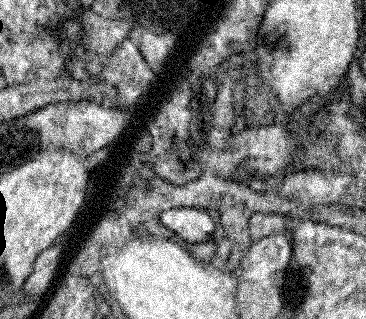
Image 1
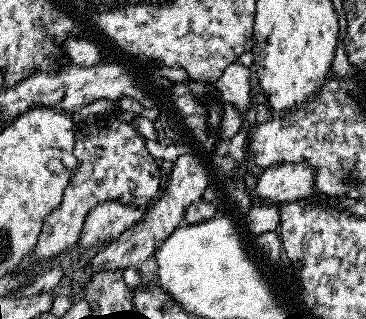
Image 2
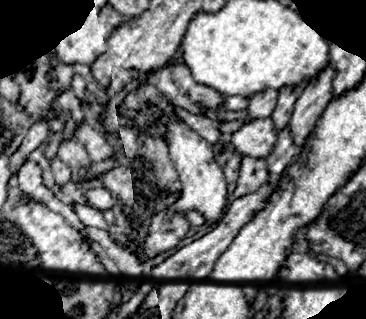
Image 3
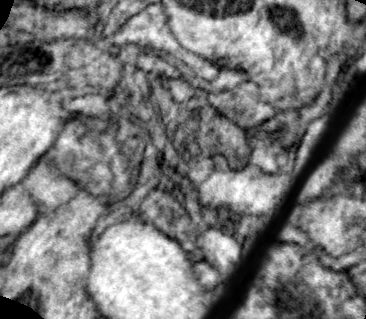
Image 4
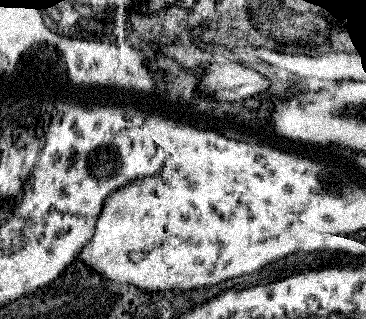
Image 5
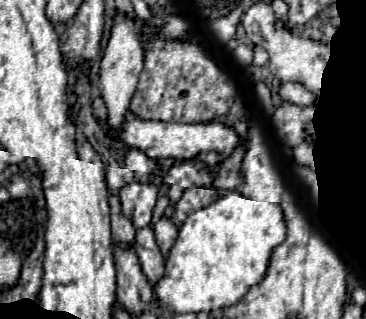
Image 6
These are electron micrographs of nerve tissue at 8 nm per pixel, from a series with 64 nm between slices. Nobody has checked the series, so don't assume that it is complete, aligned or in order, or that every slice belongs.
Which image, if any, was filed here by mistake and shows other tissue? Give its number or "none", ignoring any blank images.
5

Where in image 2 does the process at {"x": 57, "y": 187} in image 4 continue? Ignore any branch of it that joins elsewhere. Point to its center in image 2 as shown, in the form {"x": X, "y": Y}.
{"x": 106, "y": 222}

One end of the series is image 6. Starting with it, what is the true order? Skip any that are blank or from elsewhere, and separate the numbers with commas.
6, 3, 4, 1, 2

